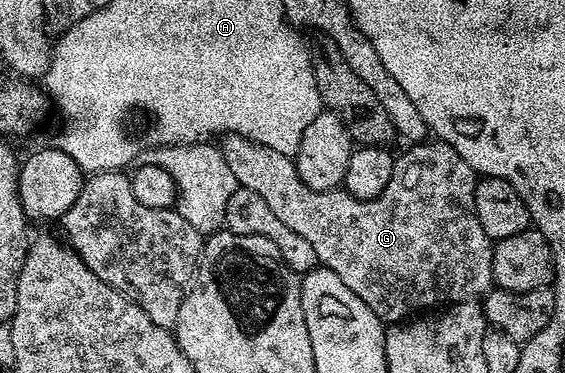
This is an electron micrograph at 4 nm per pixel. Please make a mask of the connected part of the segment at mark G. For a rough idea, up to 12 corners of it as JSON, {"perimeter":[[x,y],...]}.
{"perimeter":[[218,146],[239,186],[385,324],[493,290],[478,176],[395,156],[377,199],[293,156]]}

